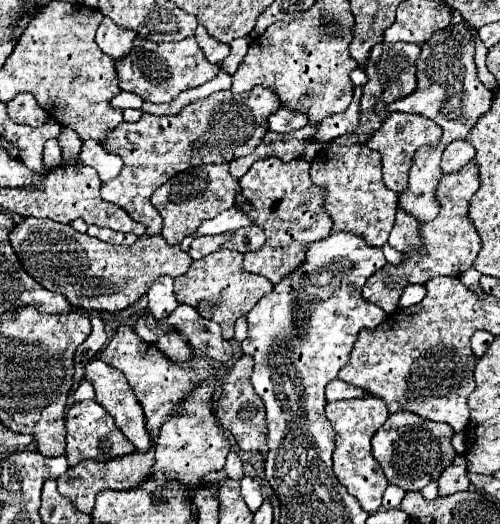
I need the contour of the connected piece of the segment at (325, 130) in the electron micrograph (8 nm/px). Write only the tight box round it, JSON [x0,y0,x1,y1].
[315,87,361,143]

